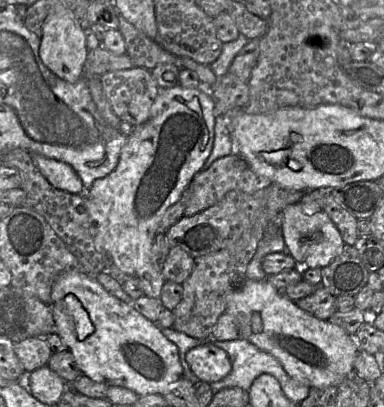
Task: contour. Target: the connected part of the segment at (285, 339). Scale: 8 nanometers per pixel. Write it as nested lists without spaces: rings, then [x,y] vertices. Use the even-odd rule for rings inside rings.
[[[267,279],[244,280],[228,295],[225,312],[235,319],[238,339],[246,339],[274,356],[285,371],[303,385],[329,387],[341,382],[354,369],[355,357],[360,350],[355,336],[302,310]]]

